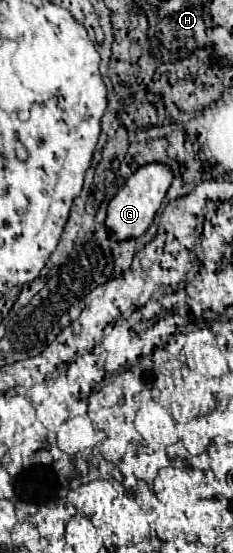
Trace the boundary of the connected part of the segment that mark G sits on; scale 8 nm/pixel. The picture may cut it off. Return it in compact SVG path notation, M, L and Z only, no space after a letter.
M149 163L139 167L127 181L125 185L117 191L117 195L111 199L109 209L107 209L107 219L105 225L113 233L117 241L139 237L147 231L147 227L153 223L153 217L157 209L161 207L169 185L173 183L173 171L167 163Z

